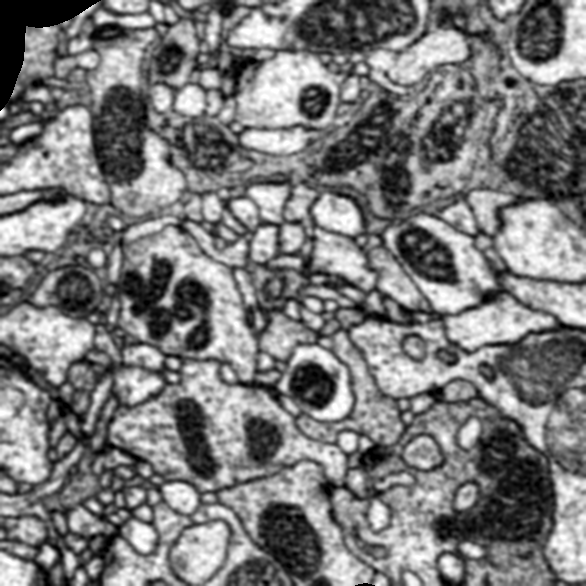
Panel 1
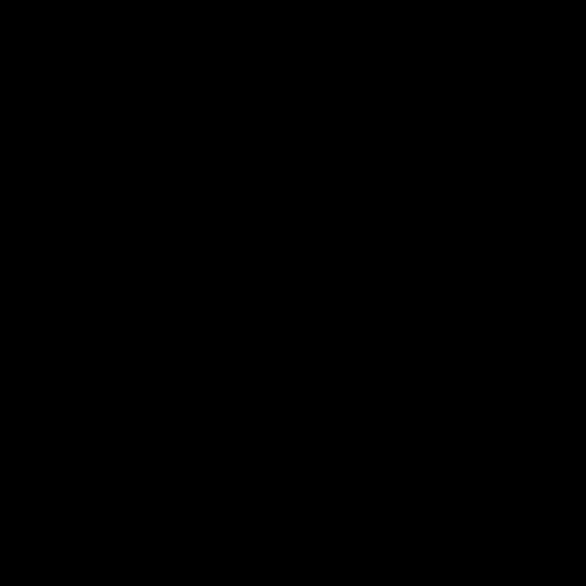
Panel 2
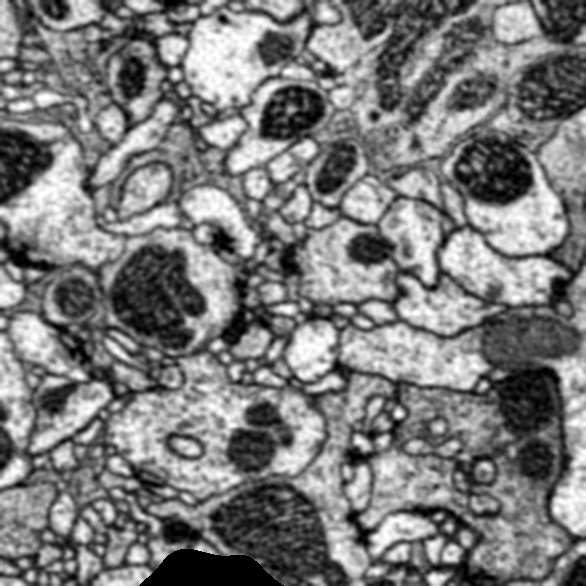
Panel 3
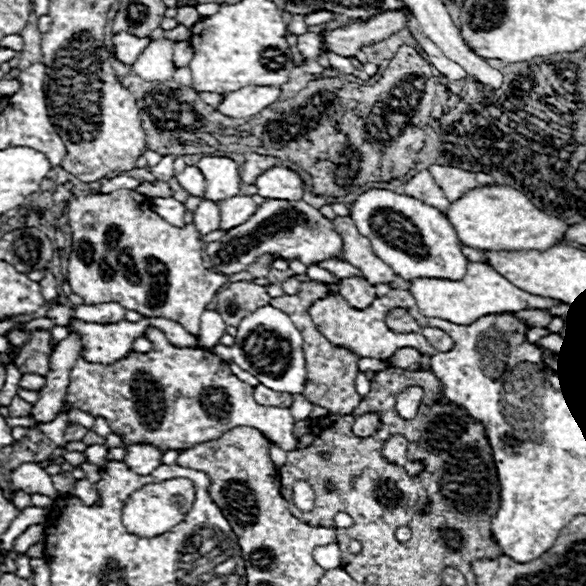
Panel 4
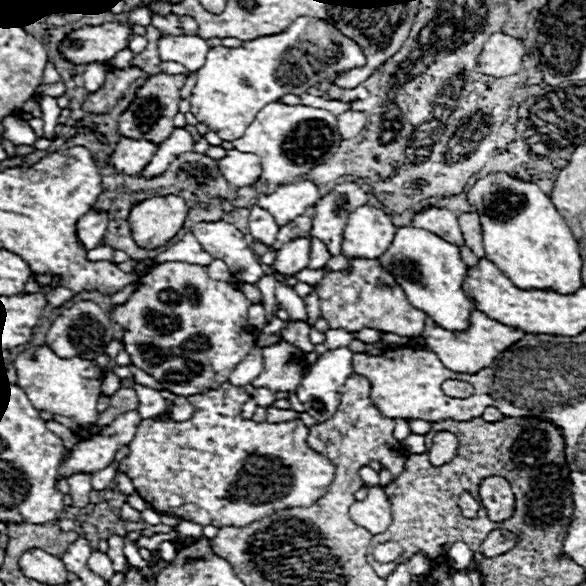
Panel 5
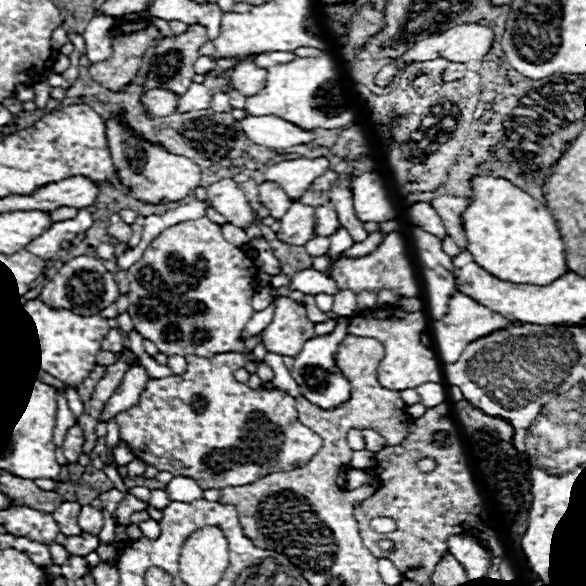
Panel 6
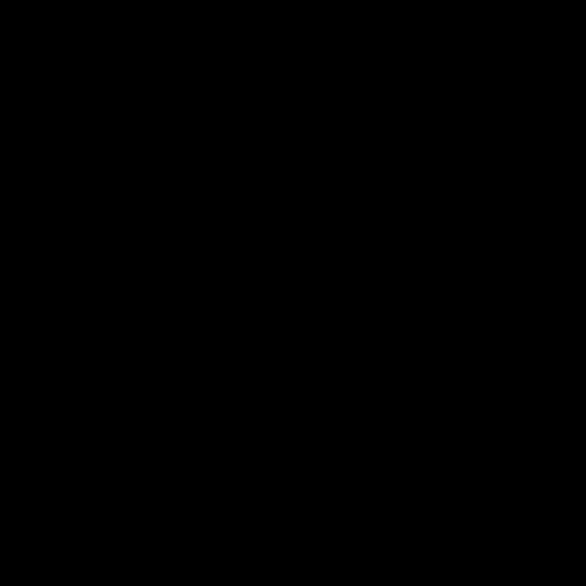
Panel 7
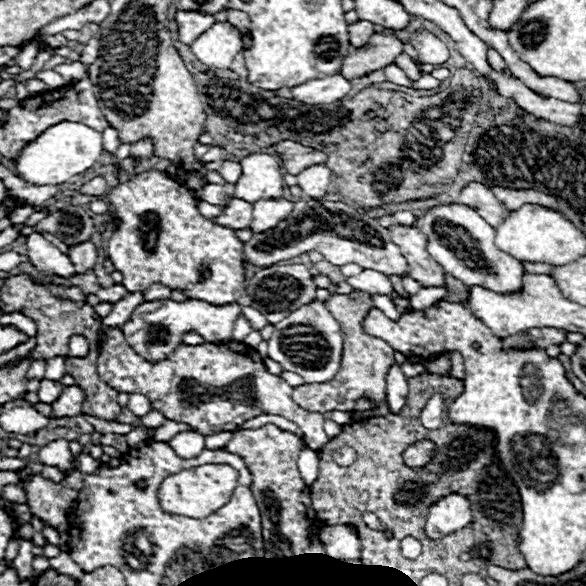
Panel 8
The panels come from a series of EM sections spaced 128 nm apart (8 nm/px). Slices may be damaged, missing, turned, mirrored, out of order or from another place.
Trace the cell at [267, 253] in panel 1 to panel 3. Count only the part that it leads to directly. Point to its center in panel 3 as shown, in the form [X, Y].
[296, 210]

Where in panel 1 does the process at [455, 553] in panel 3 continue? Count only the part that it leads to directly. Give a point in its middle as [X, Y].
[452, 569]

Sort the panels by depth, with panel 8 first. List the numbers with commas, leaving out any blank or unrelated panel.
8, 4, 1, 6, 5, 3

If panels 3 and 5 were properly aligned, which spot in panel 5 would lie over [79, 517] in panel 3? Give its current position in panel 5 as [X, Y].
[97, 554]

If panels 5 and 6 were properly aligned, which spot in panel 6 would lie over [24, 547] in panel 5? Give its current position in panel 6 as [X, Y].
[15, 505]

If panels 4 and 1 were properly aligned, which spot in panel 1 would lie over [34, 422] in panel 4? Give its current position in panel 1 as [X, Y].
[83, 461]

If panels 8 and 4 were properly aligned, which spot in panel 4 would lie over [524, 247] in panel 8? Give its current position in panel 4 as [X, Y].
[481, 240]

